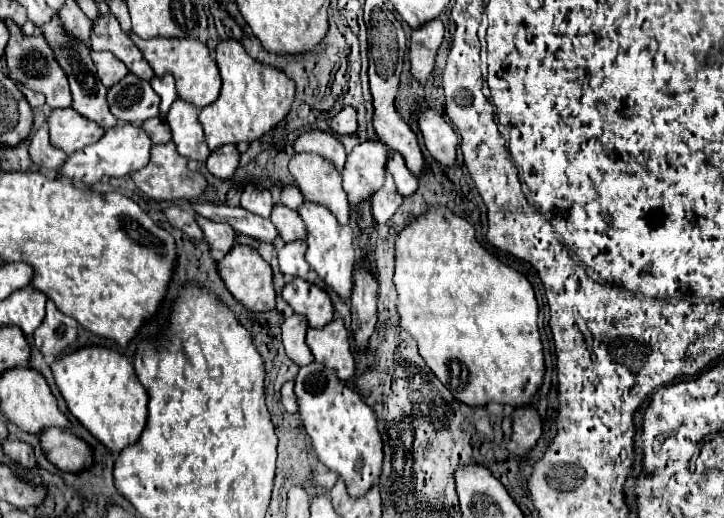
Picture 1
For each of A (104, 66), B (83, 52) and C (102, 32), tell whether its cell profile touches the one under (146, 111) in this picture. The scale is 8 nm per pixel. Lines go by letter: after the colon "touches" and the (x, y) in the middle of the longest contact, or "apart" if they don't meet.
A: touches (118, 81)
B: touches (109, 107)
C: touches (138, 76)

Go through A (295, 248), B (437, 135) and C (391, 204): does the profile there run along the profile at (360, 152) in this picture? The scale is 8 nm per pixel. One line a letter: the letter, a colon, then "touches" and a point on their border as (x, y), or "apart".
A: apart
B: apart
C: touches (379, 188)

